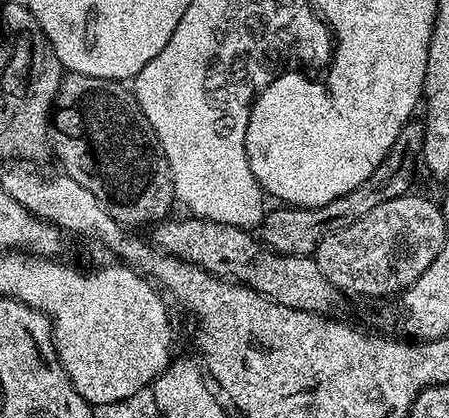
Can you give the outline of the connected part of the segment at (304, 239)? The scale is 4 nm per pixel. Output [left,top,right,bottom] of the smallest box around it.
[258,120,423,258]

